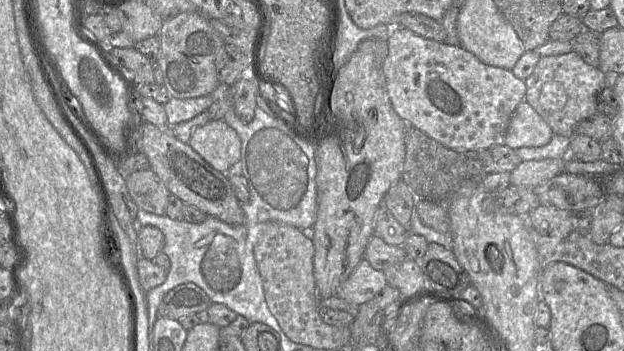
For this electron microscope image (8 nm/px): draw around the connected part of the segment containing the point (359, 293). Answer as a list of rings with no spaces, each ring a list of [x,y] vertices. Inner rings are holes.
[[[363,258],[334,295],[340,296],[351,304],[361,305],[373,299],[387,285],[388,282],[383,271],[374,269]]]

